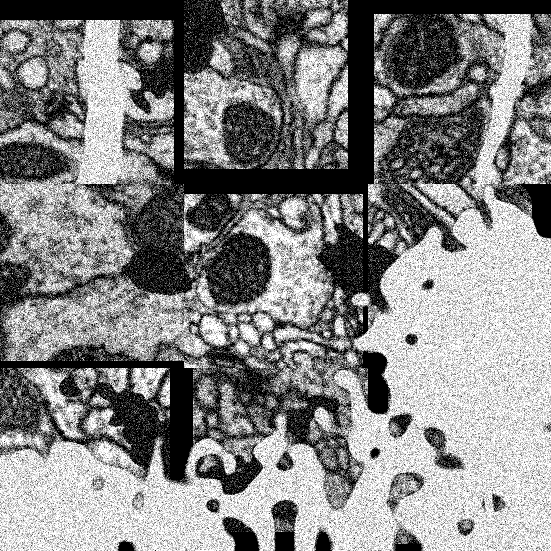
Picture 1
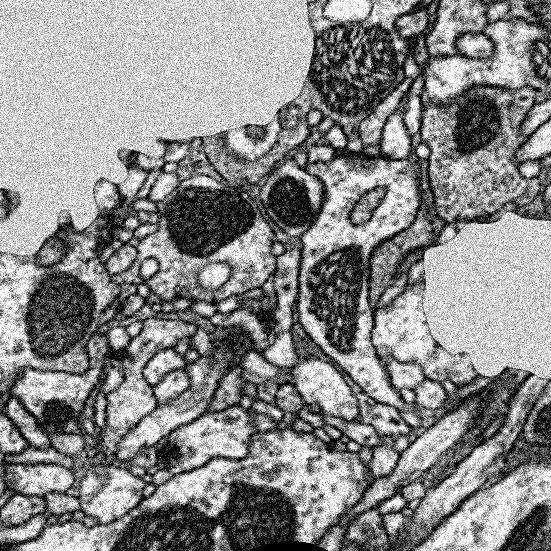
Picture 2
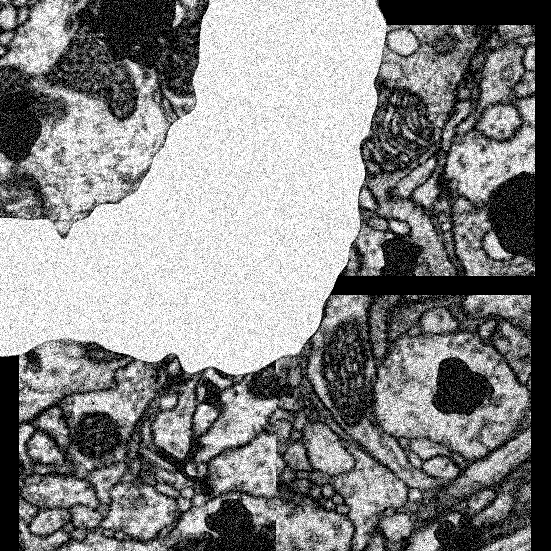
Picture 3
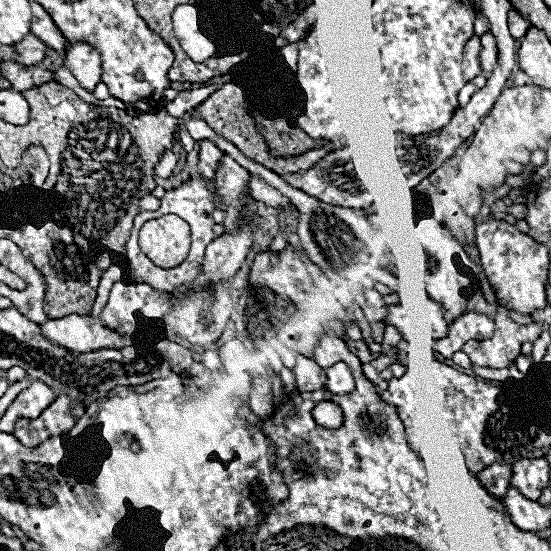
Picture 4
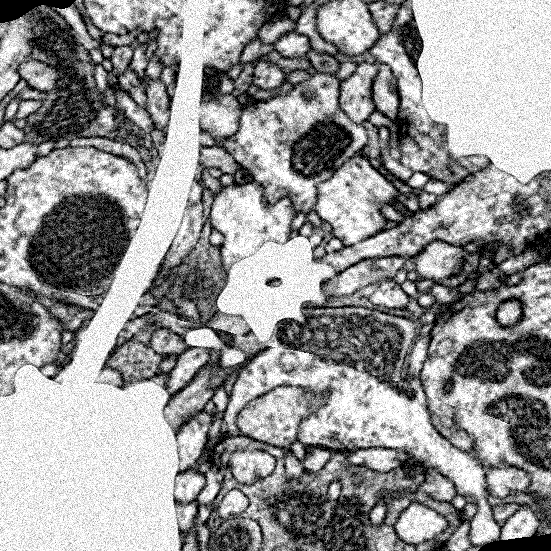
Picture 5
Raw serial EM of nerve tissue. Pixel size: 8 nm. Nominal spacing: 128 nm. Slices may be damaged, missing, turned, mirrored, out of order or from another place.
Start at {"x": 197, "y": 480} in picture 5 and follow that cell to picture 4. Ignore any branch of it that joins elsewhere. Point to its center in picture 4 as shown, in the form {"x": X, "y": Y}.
{"x": 84, "y": 60}

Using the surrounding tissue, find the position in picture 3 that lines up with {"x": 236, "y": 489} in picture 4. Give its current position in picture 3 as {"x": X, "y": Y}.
{"x": 51, "y": 190}

